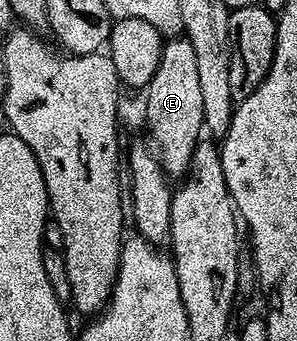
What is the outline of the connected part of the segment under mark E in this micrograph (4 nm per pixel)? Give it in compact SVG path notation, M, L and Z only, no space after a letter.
M171 37L164 42L157 73L145 88L147 94L147 131L159 156L159 163L168 176L186 176L191 155L204 134L201 81L197 78L197 53L186 37Z

